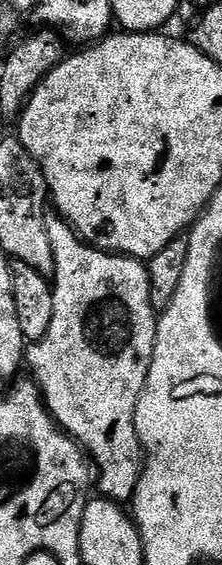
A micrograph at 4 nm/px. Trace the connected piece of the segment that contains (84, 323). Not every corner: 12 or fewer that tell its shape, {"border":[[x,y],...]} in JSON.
{"border":[[59,214],[50,333],[26,351],[56,424],[124,505],[158,312],[147,266]]}

